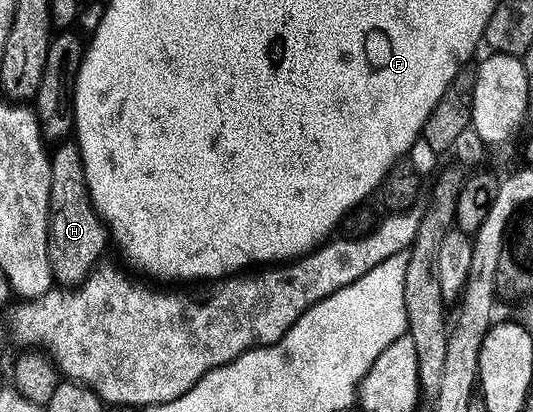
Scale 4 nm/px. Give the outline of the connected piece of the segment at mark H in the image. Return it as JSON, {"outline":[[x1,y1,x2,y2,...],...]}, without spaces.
{"outline":[[63,141,53,148,50,155,50,229,48,231,49,267,51,278,59,286,78,286,98,265,105,245,108,245,106,224,90,199,84,161,77,142]]}

